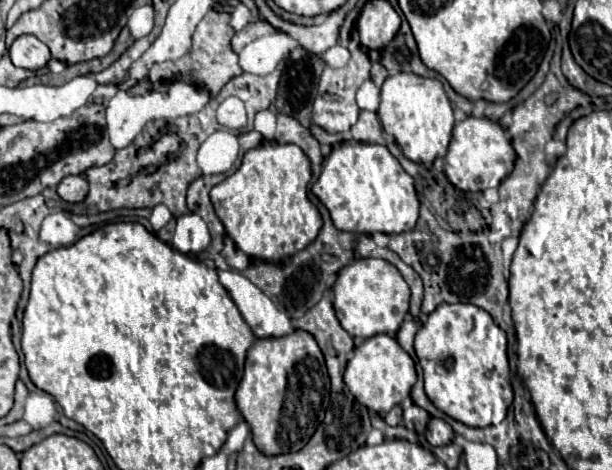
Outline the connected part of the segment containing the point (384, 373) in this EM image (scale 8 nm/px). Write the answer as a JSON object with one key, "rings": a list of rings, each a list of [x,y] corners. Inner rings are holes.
{"rings":[[[389,334],[371,336],[359,348],[355,348],[355,356],[349,360],[347,370],[343,374],[343,382],[347,384],[349,392],[363,406],[375,410],[377,414],[387,414],[393,406],[401,404],[409,396],[415,380],[417,380],[415,362]]]}

